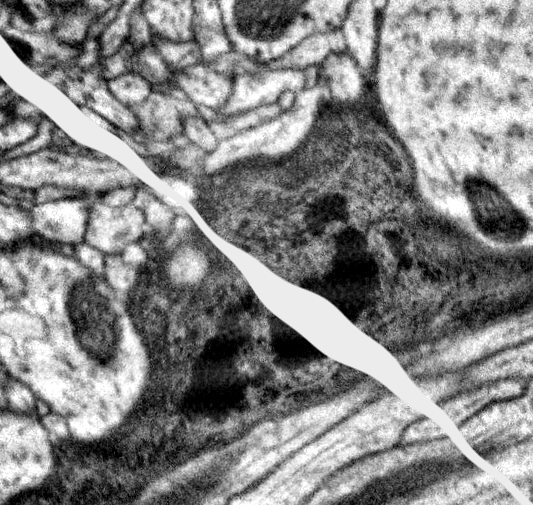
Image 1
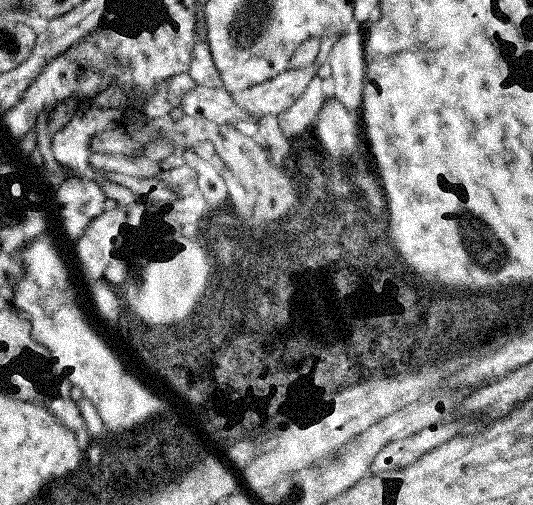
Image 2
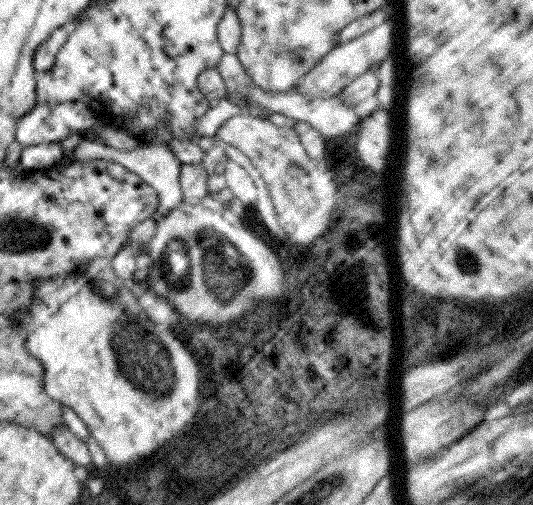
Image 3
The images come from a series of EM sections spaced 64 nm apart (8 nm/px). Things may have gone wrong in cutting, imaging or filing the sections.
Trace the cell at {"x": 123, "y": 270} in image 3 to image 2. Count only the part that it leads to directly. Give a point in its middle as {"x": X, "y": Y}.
{"x": 103, "y": 243}

